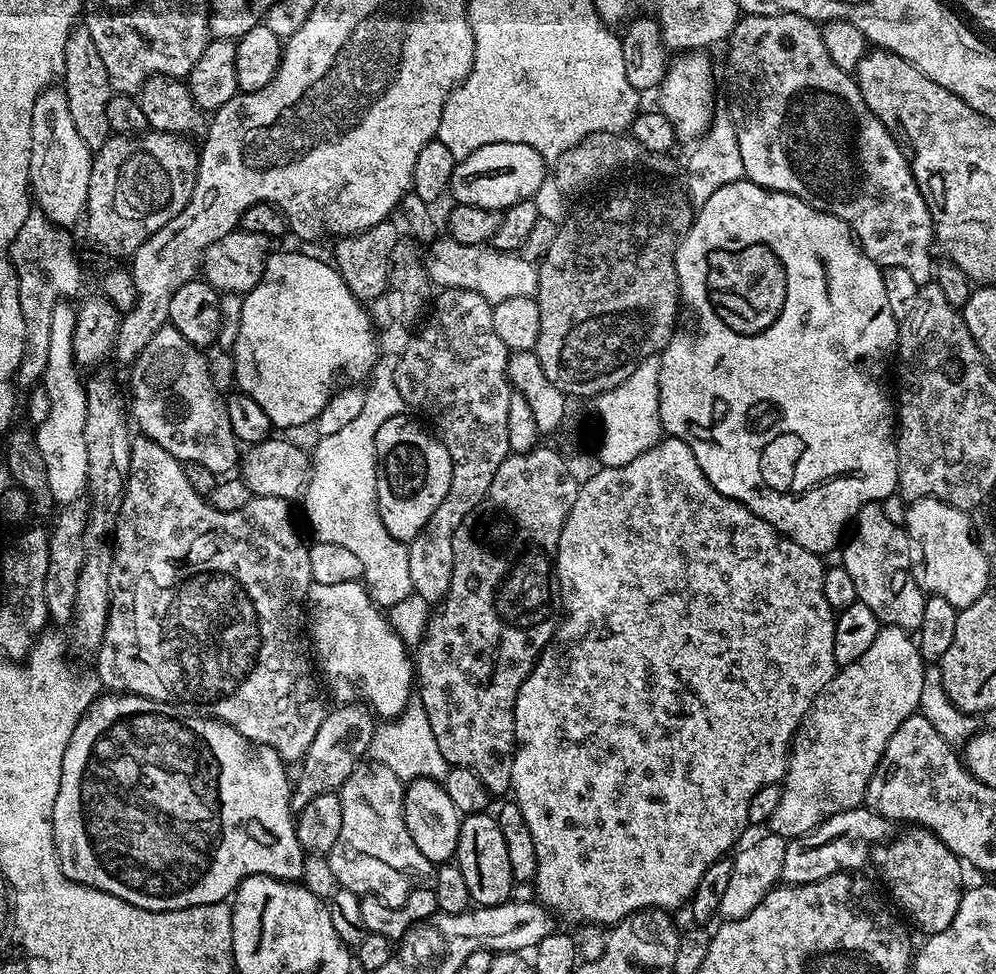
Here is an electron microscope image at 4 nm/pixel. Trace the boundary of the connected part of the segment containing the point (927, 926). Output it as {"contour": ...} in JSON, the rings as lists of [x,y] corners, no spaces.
{"contour":[[[912,826],[909,829],[909,832],[902,833],[897,840],[892,838],[876,845],[870,853],[870,860],[873,865],[876,863],[876,868],[880,871],[885,886],[892,891],[893,898],[908,911],[909,918],[924,931],[924,934],[941,932],[946,930],[946,926],[950,926],[950,922],[954,922],[954,914],[958,914],[962,889],[965,887],[964,872],[960,869],[962,861],[927,828]]]}

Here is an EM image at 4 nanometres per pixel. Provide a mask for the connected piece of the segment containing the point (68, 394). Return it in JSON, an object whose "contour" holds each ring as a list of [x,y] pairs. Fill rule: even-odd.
{"contour":[[[61,302],[54,306],[54,319],[50,325],[50,358],[46,362],[46,370],[44,371],[44,379],[42,387],[46,390],[46,394],[50,394],[50,414],[46,414],[46,420],[41,424],[35,425],[34,431],[36,433],[36,441],[38,442],[38,450],[42,450],[42,462],[46,462],[46,482],[48,483],[48,495],[54,501],[57,500],[58,505],[68,506],[71,505],[71,500],[76,500],[80,495],[85,495],[88,487],[88,459],[86,458],[86,394],[88,393],[85,381],[80,380],[82,375],[81,369],[78,367],[76,359],[74,358],[74,326],[76,325],[76,308],[71,303]]]}

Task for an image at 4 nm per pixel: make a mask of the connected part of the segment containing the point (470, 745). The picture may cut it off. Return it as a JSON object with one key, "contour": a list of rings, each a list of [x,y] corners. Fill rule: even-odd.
{"contour":[[[448,622],[440,624],[440,630],[434,628],[434,646],[432,639],[425,634],[415,649],[414,680],[418,685],[418,702],[426,710],[426,718],[430,718],[430,730],[434,730],[442,758],[446,758],[449,765],[478,774],[489,793],[493,797],[500,796],[512,787],[512,757],[517,745],[516,699],[532,667],[529,664],[490,664],[486,662],[486,654],[476,654],[470,646],[470,636],[466,636],[466,632],[454,632],[456,626],[448,632],[448,628]]]}

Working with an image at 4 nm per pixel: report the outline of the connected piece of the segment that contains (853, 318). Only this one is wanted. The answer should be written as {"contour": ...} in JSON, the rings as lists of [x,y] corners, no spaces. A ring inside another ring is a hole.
{"contour":[[[747,178],[734,181],[730,185],[722,186],[720,190],[715,190],[709,201],[699,205],[698,211],[695,213],[692,225],[690,226],[690,230],[682,237],[682,239],[680,239],[680,245],[676,247],[676,255],[678,257],[680,298],[683,307],[687,309],[687,311],[689,308],[690,311],[696,312],[692,316],[693,322],[696,323],[696,332],[683,332],[683,330],[677,331],[675,335],[673,335],[671,342],[664,347],[663,353],[659,356],[662,369],[660,378],[660,399],[662,401],[662,415],[660,417],[661,429],[663,429],[663,431],[673,440],[687,440],[692,452],[700,452],[698,466],[702,472],[706,474],[706,478],[712,482],[713,486],[720,489],[720,493],[723,494],[723,496],[728,496],[731,500],[737,500],[739,504],[746,505],[751,511],[754,511],[754,502],[764,494],[764,484],[756,484],[756,452],[748,452],[748,450],[744,450],[740,456],[720,456],[720,454],[710,454],[710,452],[714,452],[714,450],[730,450],[730,448],[734,448],[734,446],[716,446],[716,444],[748,444],[748,436],[756,436],[756,444],[764,444],[764,452],[772,452],[772,442],[774,442],[774,444],[788,444],[788,452],[796,452],[796,502],[794,502],[794,506],[792,506],[788,512],[784,512],[782,516],[768,516],[764,520],[770,522],[770,526],[777,528],[777,530],[784,536],[788,536],[794,542],[798,542],[798,546],[802,546],[806,550],[810,550],[817,554],[825,554],[824,552],[830,551],[836,543],[838,543],[837,545],[841,543],[840,535],[843,534],[844,527],[846,527],[846,532],[849,525],[855,521],[858,510],[862,510],[862,506],[865,504],[887,501],[887,496],[890,495],[891,492],[895,493],[898,488],[898,458],[896,457],[896,444],[842,444],[842,438],[835,438],[834,428],[832,428],[834,400],[836,400],[838,382],[840,382],[840,364],[860,364],[860,356],[870,356],[876,348],[890,348],[890,346],[895,345],[896,343],[898,316],[895,316],[892,312],[888,312],[888,309],[892,306],[892,302],[888,299],[888,284],[884,281],[885,273],[868,255],[866,255],[866,253],[863,252],[859,244],[856,243],[851,230],[846,226],[846,222],[842,222],[834,214],[818,210],[814,206],[810,206],[806,202],[802,202],[790,194],[786,194],[785,192],[771,192],[770,189],[752,184]]]}

